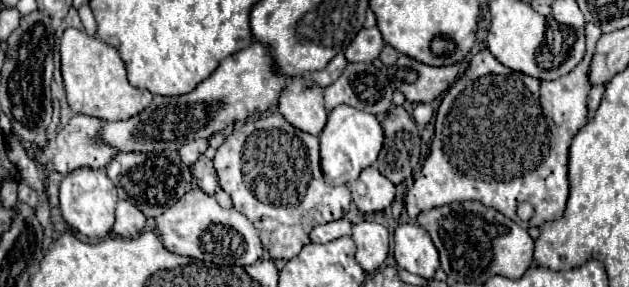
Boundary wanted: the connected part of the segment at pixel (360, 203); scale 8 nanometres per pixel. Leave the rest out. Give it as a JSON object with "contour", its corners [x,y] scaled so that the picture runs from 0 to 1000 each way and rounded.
{"contour":[[[596,578],[580,585],[571,620],[555,641],[555,662],[568,725],[577,746],[606,739],[618,725],[628,690],[628,641],[612,620]]]}

